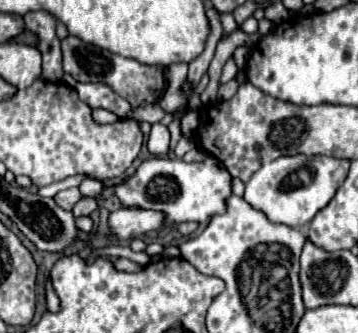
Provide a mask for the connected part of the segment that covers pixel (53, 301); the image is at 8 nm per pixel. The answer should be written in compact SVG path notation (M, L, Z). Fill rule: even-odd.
M50 278L46 284L46 304L48 310L52 313L60 310L60 300L53 289Z

